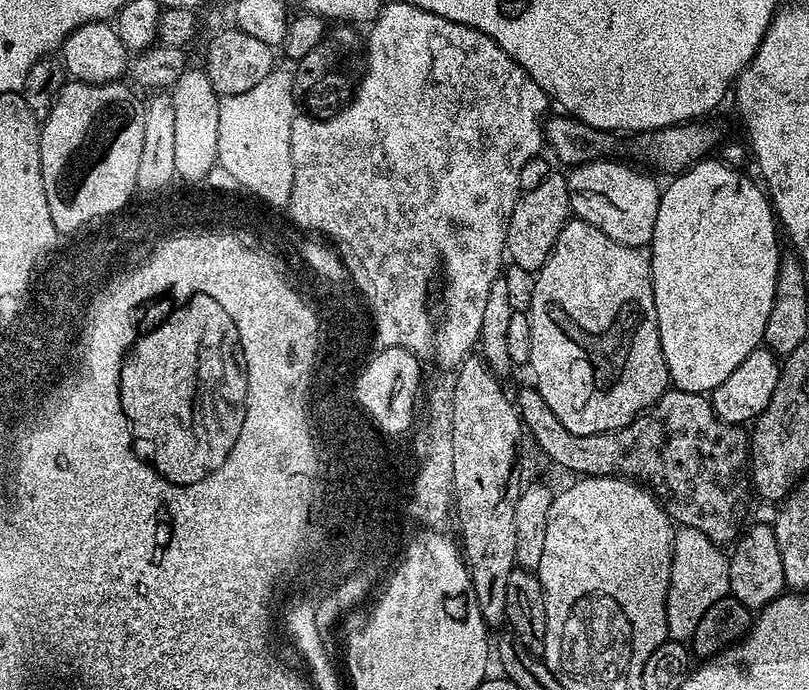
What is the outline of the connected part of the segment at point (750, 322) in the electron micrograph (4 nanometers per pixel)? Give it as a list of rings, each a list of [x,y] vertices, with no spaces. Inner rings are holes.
[[[705,158],[697,160],[683,172],[673,175],[667,185],[663,185],[660,194],[660,205],[658,206],[658,222],[654,222],[654,238],[650,245],[650,263],[652,265],[652,289],[654,290],[654,306],[658,318],[658,334],[662,342],[662,354],[666,358],[668,367],[668,379],[675,387],[681,388],[683,392],[699,392],[710,394],[738,366],[742,366],[742,358],[750,354],[755,348],[761,347],[764,331],[766,330],[766,318],[770,318],[770,306],[774,306],[774,290],[778,282],[778,270],[782,259],[780,252],[780,240],[776,237],[778,233],[778,221],[776,213],[769,200],[767,191],[755,179],[751,180],[738,168],[731,168],[719,158]]]

